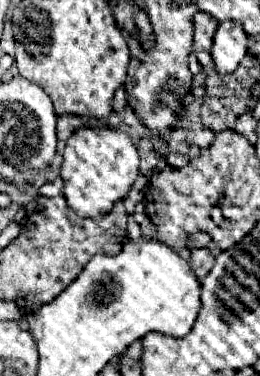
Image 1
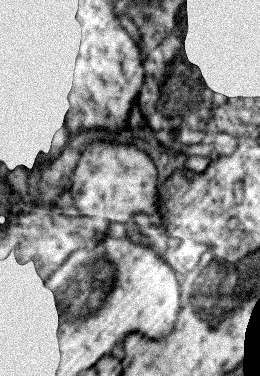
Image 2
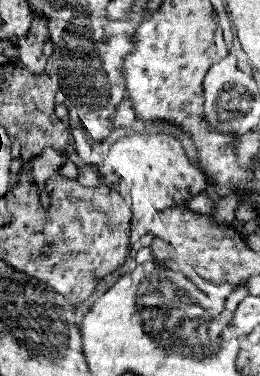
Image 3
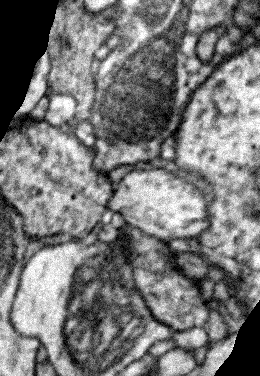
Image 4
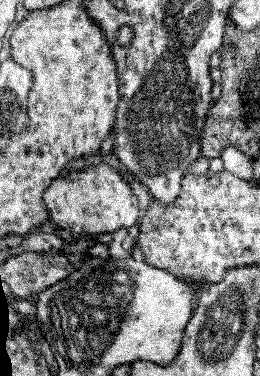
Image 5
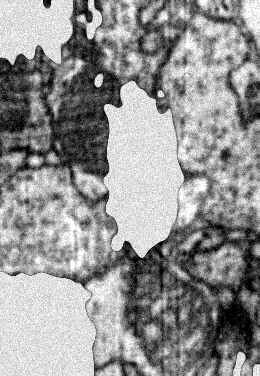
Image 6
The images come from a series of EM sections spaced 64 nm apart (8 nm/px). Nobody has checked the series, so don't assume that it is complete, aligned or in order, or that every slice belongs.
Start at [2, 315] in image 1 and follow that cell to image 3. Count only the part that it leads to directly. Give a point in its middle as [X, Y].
[240, 293]

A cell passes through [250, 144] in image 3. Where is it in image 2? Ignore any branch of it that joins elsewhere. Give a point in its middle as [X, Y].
[17, 178]

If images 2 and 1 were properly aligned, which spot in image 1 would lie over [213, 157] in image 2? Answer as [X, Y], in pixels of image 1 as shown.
[197, 152]

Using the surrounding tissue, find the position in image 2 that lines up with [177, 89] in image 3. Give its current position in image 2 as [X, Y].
[87, 105]

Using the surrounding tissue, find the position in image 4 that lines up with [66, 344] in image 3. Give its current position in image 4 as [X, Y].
[7, 272]

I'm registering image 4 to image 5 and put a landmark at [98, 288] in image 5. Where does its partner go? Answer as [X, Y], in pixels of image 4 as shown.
[103, 286]

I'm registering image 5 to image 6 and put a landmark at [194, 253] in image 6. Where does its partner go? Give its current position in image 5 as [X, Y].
[59, 258]

